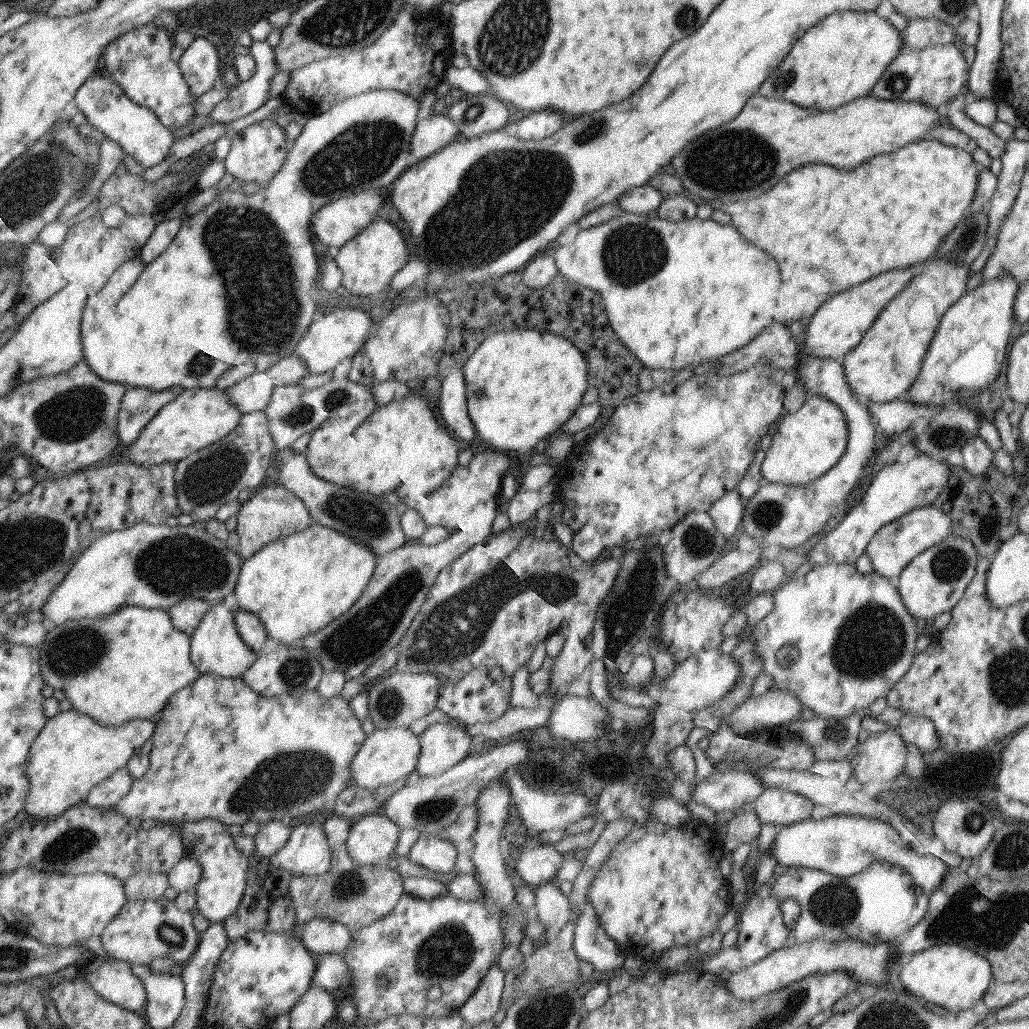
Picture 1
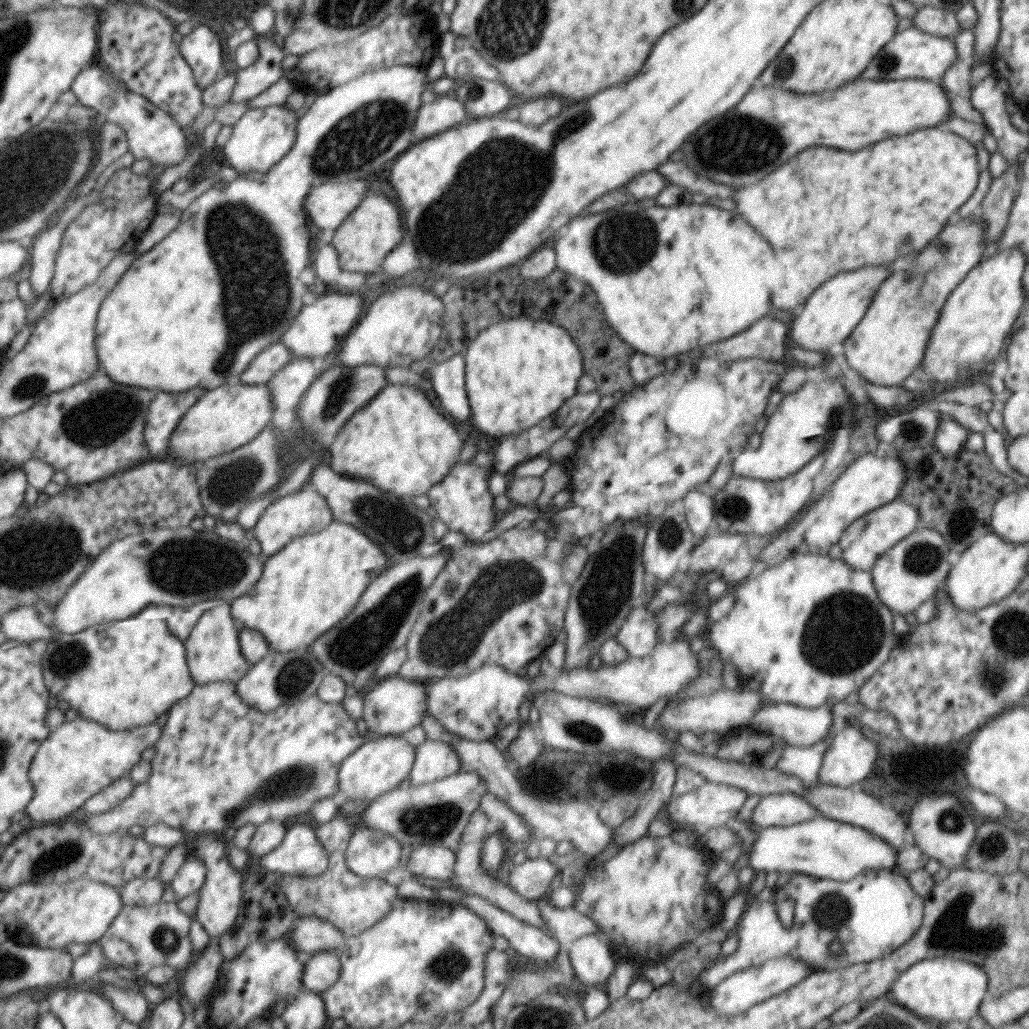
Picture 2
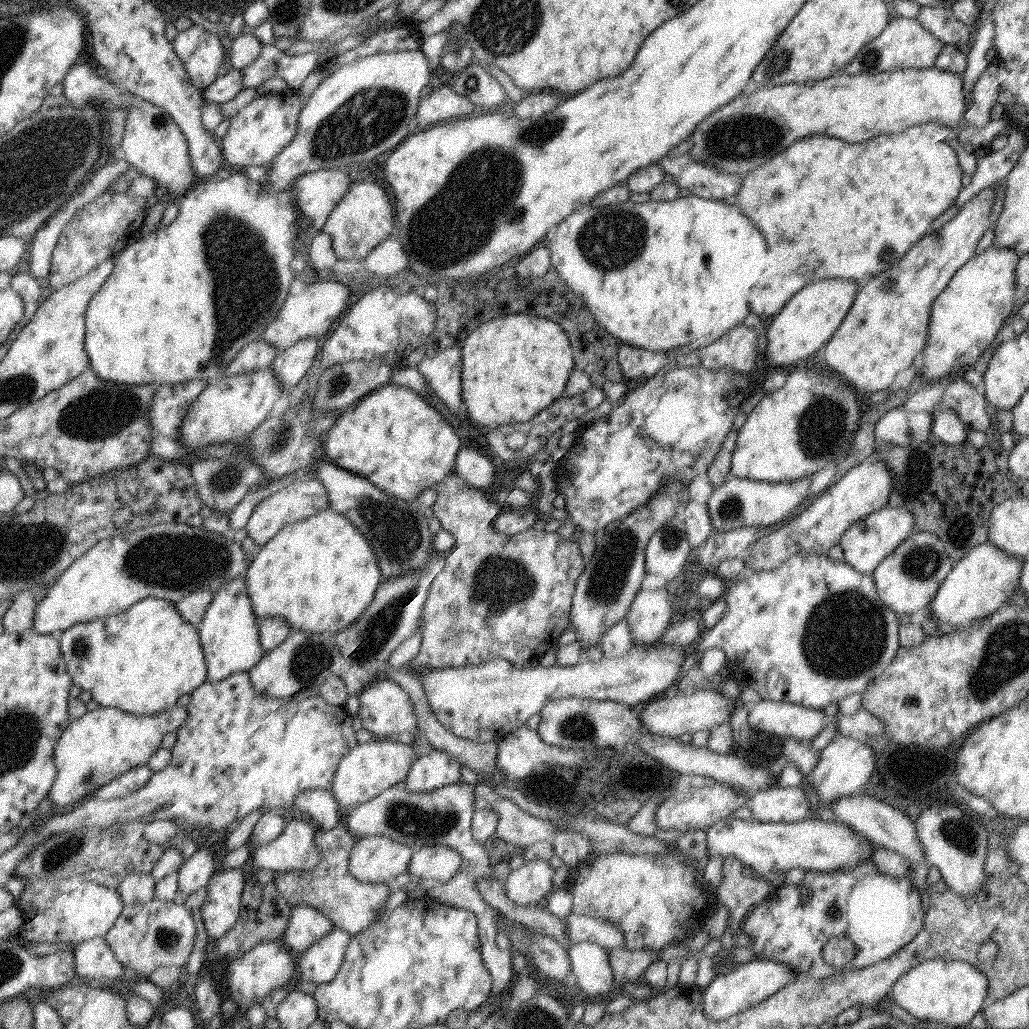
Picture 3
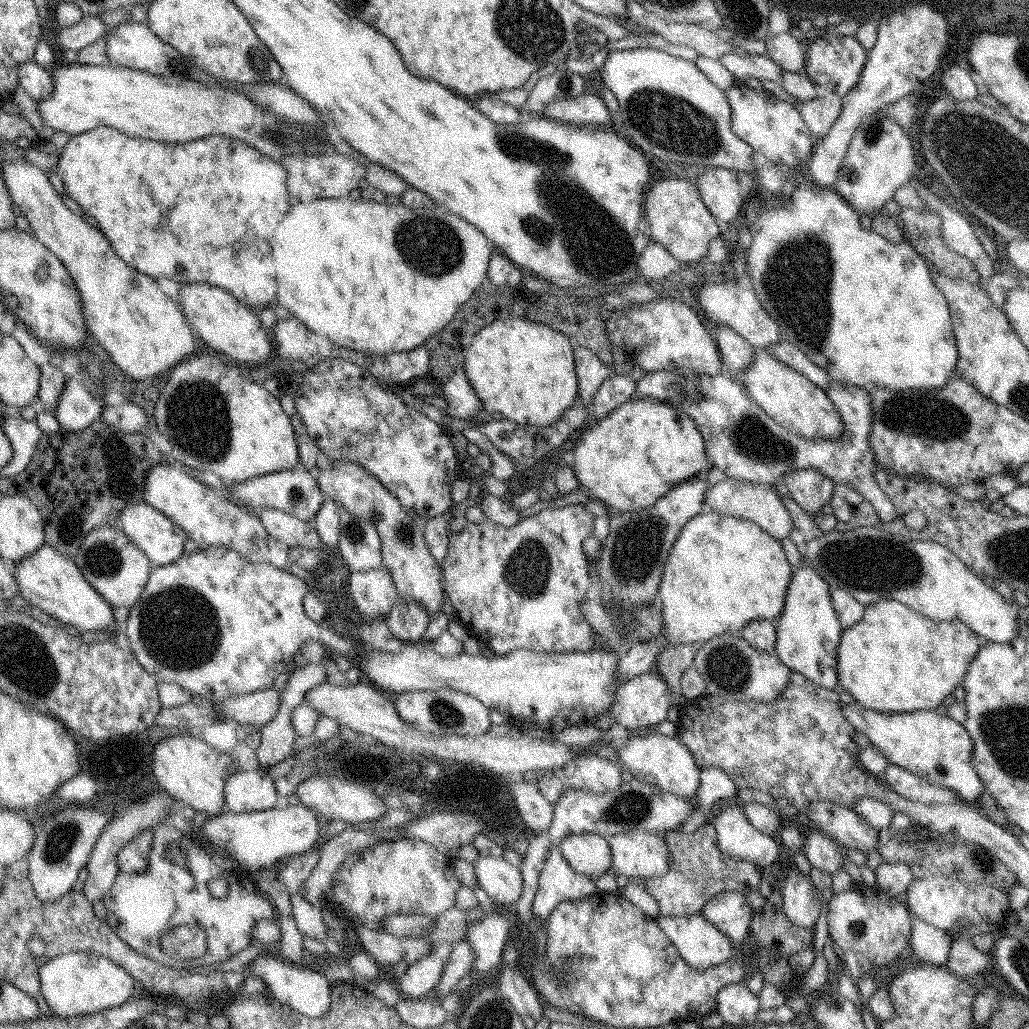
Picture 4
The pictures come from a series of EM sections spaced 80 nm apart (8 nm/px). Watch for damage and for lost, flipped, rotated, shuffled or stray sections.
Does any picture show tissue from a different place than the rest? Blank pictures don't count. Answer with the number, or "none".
none

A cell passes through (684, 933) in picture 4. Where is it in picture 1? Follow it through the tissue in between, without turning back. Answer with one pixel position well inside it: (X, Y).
(331, 973)

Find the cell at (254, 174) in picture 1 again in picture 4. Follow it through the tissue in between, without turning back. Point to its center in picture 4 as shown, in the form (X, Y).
(772, 126)

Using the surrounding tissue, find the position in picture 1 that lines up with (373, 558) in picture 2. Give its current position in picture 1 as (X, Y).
(350, 553)

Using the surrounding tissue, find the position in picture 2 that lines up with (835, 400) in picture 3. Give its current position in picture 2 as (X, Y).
(853, 391)

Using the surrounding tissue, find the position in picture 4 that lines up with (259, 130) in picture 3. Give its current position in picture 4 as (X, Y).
(776, 136)

